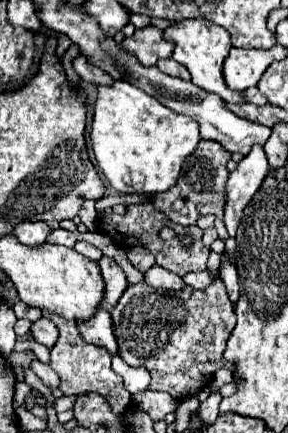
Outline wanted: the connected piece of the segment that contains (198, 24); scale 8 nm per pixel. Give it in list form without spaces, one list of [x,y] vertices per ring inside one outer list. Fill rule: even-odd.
[[[186,19],[186,21],[174,23],[170,29],[164,31],[164,35],[176,43],[172,59],[176,59],[180,65],[184,65],[188,69],[194,85],[198,85],[200,89],[204,89],[208,93],[220,95],[226,103],[248,103],[246,95],[244,93],[234,93],[224,83],[224,77],[222,77],[224,59],[228,57],[228,53],[232,49],[230,35],[226,33],[226,29],[222,29],[220,25],[214,25],[212,21],[206,21],[206,19]]]

